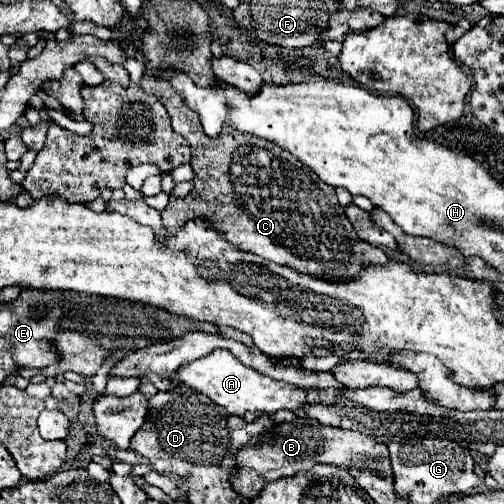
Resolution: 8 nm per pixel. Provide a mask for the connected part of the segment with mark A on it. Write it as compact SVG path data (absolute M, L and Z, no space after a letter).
M215 349L209 355L183 365L179 371L175 371L171 375L171 383L173 385L185 383L185 385L209 395L217 405L225 407L229 411L229 415L239 415L239 417L243 417L247 411L259 411L259 413L275 413L281 409L297 411L299 407L303 407L307 403L305 389L301 389L297 385L289 385L285 381L271 379L267 375L261 375L261 373L253 371L251 367L245 367L237 357L233 357L225 349Z

